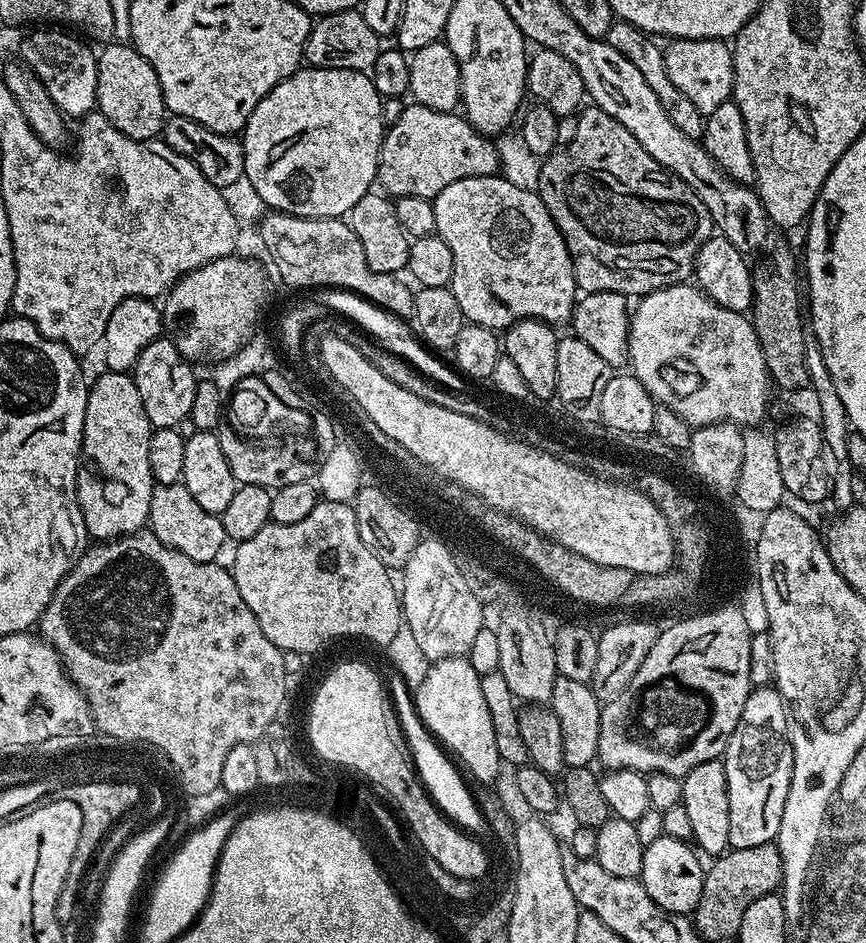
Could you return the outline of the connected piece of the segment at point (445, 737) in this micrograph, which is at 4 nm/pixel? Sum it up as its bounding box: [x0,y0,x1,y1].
[414,656,502,785]

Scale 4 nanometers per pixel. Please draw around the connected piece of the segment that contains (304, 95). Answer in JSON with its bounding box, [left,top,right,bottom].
[242,66,386,219]

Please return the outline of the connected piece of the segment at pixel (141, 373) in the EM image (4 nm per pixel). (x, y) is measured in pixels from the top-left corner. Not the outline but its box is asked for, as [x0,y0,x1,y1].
[134,338,198,429]

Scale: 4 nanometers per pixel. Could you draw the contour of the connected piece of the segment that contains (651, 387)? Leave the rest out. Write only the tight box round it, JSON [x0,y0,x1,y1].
[626,282,770,429]

